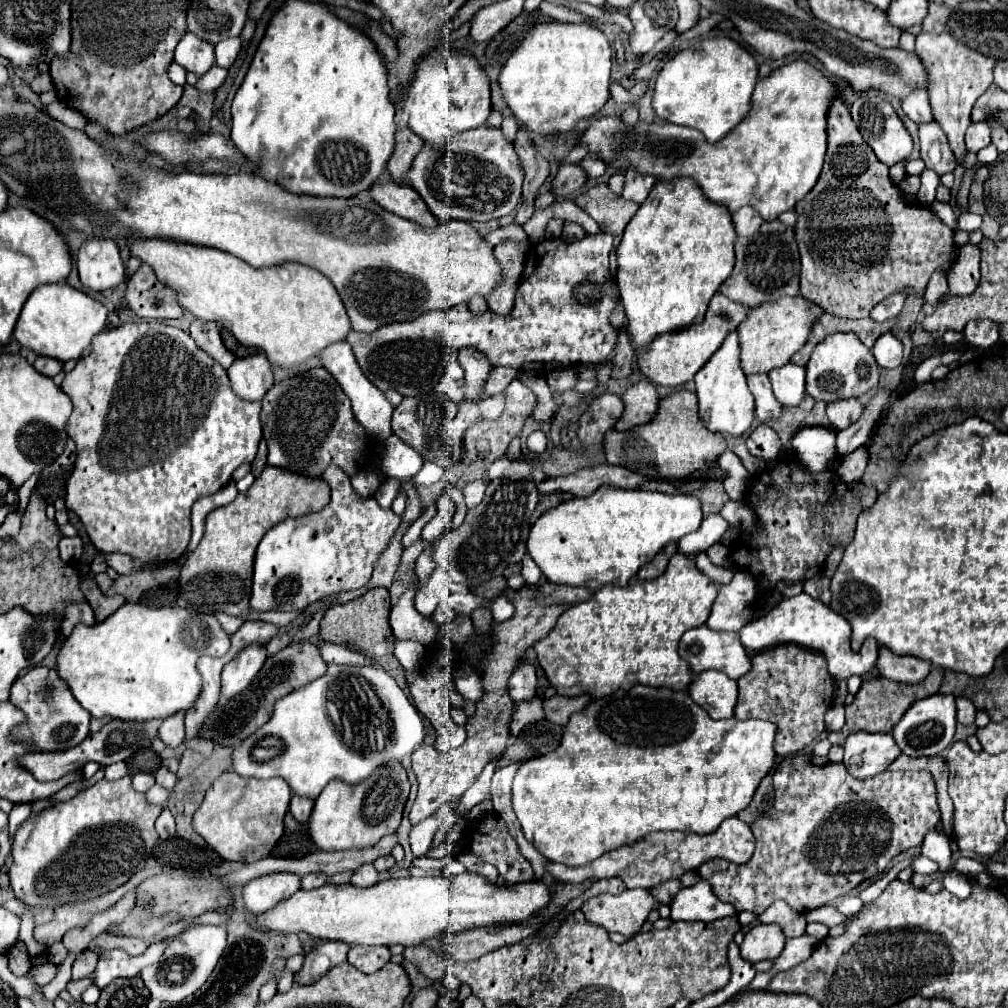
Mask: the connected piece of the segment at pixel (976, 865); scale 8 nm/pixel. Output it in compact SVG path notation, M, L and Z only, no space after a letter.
M961 856L961 858L959 858L959 872L965 874L965 870L967 870L969 874L979 874L979 872L985 870L985 866L983 866L981 862L977 862L977 860L967 860L967 862L965 862L965 858Z

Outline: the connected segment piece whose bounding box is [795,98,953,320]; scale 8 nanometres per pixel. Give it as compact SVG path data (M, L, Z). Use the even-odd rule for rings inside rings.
M835 98L827 114L827 156L819 182L805 200L795 206L799 214L795 234L801 252L801 296L809 298L825 312L839 318L869 318L875 304L893 292L921 294L931 274L947 266L953 254L953 230L933 212L919 206L907 206L899 188L889 178L889 168L877 160L871 146L861 138L849 108ZM881 210L889 214L889 230L881 230Z

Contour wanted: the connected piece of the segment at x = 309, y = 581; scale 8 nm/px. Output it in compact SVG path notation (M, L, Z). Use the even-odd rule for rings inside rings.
M329 466L323 474L323 480L331 488L331 502L321 512L283 520L263 536L257 548L257 554L255 554L251 610L255 612L269 612L269 610L299 612L305 606L313 604L315 600L321 600L335 592L363 588L371 578L375 562L387 550L389 540L395 536L401 524L401 516L397 516L393 510L383 510L375 502L375 498L361 500L357 494L353 494L349 476L341 468Z

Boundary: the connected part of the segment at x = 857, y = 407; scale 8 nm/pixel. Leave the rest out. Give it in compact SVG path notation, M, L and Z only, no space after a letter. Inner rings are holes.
M855 398L827 404L827 418L829 418L833 430L847 428L851 422L855 422L859 418L861 412L863 412L863 404Z

